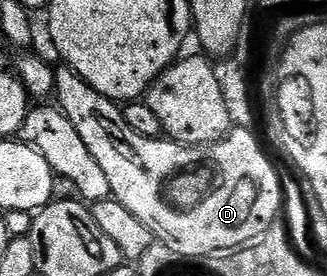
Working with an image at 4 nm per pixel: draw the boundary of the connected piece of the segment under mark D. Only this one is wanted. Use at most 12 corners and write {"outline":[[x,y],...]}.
{"outline":[[57,67],[55,103],[173,257],[259,240],[280,176],[254,131],[142,138]]}

